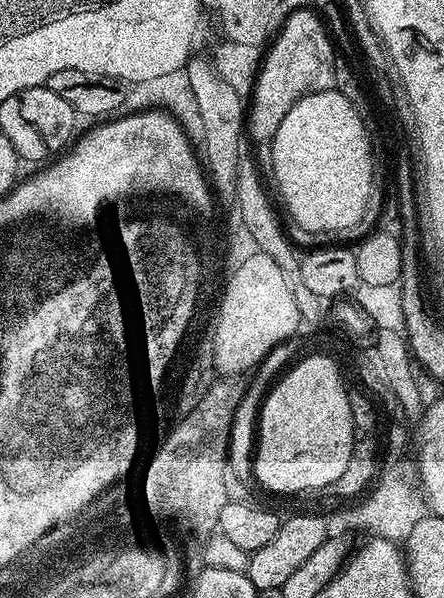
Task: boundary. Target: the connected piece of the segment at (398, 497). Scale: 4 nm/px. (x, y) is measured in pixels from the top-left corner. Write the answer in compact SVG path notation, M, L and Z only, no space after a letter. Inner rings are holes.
M393 458L382 461L377 475L377 483L359 502L362 502L359 506L354 509L343 508L326 513L324 525L329 539L340 539L347 534L345 532L355 528L369 530L370 535L383 537L396 544L402 543L410 536L412 527L417 521L422 520L427 508L420 497L415 498L411 491L405 490L405 478L397 463L398 461Z

